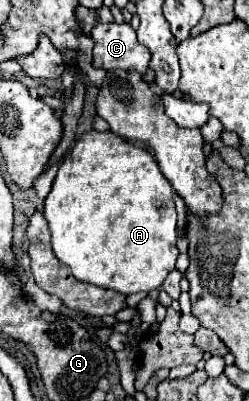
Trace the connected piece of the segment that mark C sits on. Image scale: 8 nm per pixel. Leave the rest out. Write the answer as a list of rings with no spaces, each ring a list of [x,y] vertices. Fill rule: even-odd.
[[[98,24],[90,32],[94,40],[92,66],[104,70],[134,70],[144,74],[150,52],[144,48],[130,24]]]

